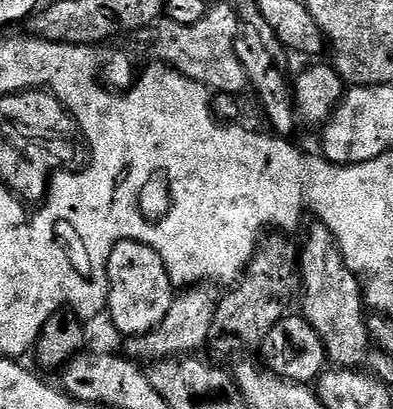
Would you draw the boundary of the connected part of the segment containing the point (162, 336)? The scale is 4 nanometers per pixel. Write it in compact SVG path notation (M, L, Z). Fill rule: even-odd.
M199 285L183 290L174 300L174 304L168 309L164 321L156 325L148 333L143 335L132 335L125 340L125 358L137 361L142 365L158 363L161 359L171 357L186 357L197 347L204 347L207 344L212 329L212 317L216 306L216 295L213 290Z

